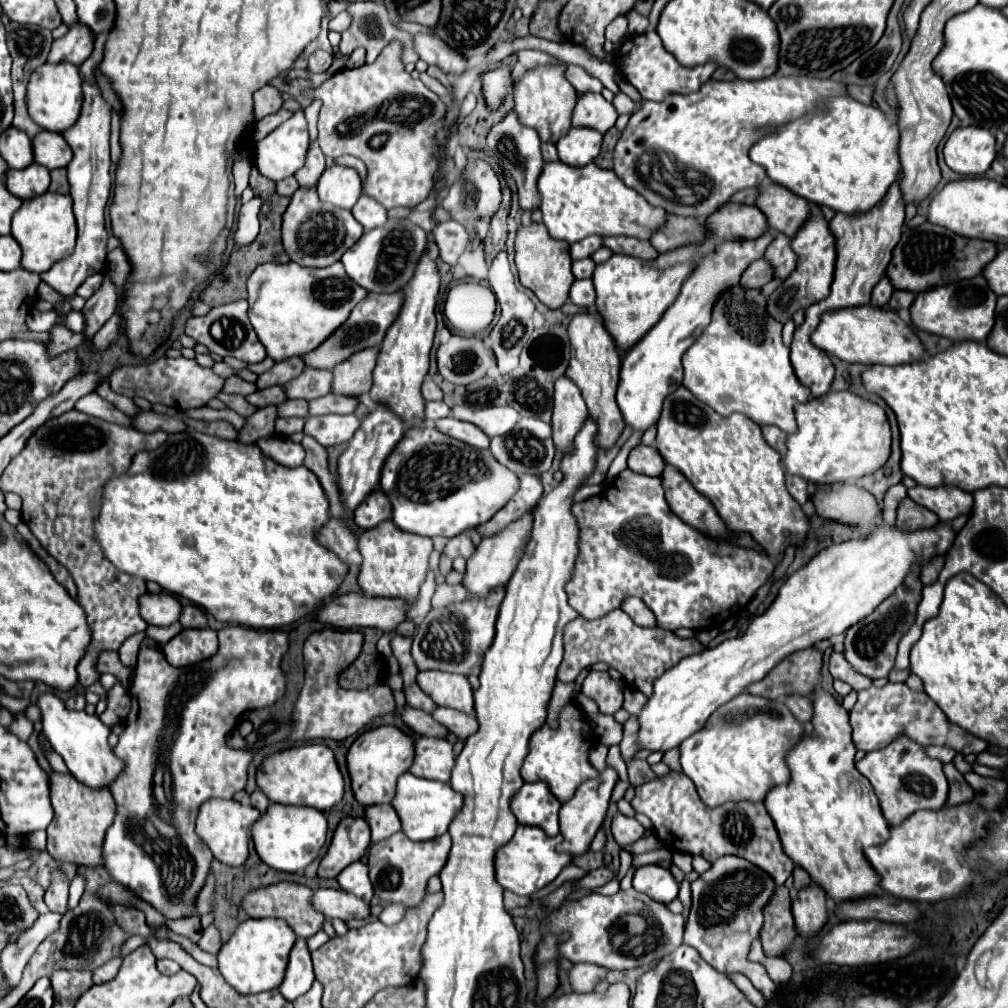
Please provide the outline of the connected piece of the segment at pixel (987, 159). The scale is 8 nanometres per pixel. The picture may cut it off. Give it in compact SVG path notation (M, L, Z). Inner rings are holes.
M964 126L956 128L944 146L946 164L964 176L984 174L996 158L994 134L986 128Z

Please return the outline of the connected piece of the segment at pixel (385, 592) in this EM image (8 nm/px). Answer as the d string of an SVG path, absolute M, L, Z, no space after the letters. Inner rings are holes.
M384 520L376 528L364 530L358 540L358 548L364 556L358 584L368 596L388 596L388 598L404 598L406 602L414 602L418 596L420 584L428 572L428 556L432 552L432 540L418 534L402 532L392 520Z

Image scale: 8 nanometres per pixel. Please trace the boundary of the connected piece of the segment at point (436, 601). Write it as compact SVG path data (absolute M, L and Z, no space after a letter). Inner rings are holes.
M444 582L436 588L436 594L432 598L432 606L448 606L452 602L462 602L466 596L468 596L468 592L462 582L460 584L446 584Z

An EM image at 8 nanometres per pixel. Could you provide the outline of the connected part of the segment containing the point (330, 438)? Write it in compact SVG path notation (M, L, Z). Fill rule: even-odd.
M326 414L326 416L310 416L304 426L304 434L312 436L322 446L336 446L348 442L354 432L360 428L360 418L354 414Z

